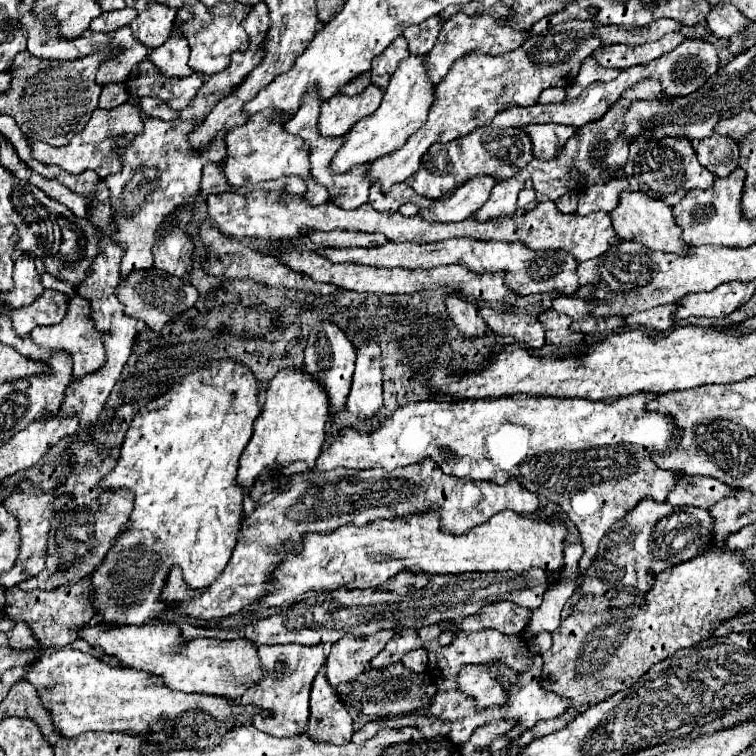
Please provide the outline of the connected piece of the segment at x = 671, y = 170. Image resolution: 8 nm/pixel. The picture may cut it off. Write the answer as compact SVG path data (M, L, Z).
M682 139L644 141L638 147L638 153L634 157L634 175L632 177L636 179L642 193L664 201L670 207L674 207L688 191L710 189L714 185L714 175L698 163L690 141L682 141Z

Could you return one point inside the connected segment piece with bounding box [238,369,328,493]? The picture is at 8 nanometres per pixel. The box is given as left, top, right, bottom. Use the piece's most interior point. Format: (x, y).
(292, 425)

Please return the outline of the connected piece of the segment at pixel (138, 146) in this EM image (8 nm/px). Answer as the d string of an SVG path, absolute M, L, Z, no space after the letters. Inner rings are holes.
M144 117L142 133L134 135L126 147L114 147L122 169L114 175L104 177L104 183L110 189L112 219L116 227L112 241L126 249L120 271L122 279L126 279L132 271L154 267L152 245L156 229L170 213L178 209L178 205L182 205L188 197L198 195L202 167L208 163L218 163L222 159L224 145L214 145L214 149L206 149L206 153L190 153L186 137L192 127L194 125L184 121L160 121ZM138 187L140 191L134 193Z

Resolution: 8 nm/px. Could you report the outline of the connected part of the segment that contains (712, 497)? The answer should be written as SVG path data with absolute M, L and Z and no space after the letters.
M682 475L682 481L678 481L676 489L670 491L668 501L674 507L692 505L692 507L700 507L700 509L710 509L718 501L722 501L738 491L740 489L734 489L734 487L724 485L720 481L714 481L710 477L686 477L686 475Z

